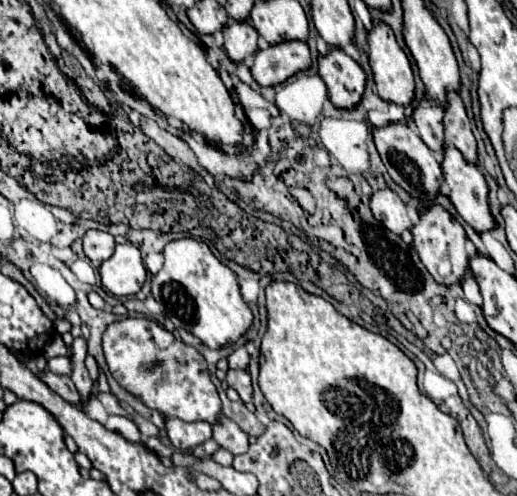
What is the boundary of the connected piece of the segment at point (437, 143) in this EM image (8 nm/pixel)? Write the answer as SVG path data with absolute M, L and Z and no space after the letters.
M438 105L432 107L414 107L412 121L420 139L436 153L444 153L446 137L444 137L444 109Z

